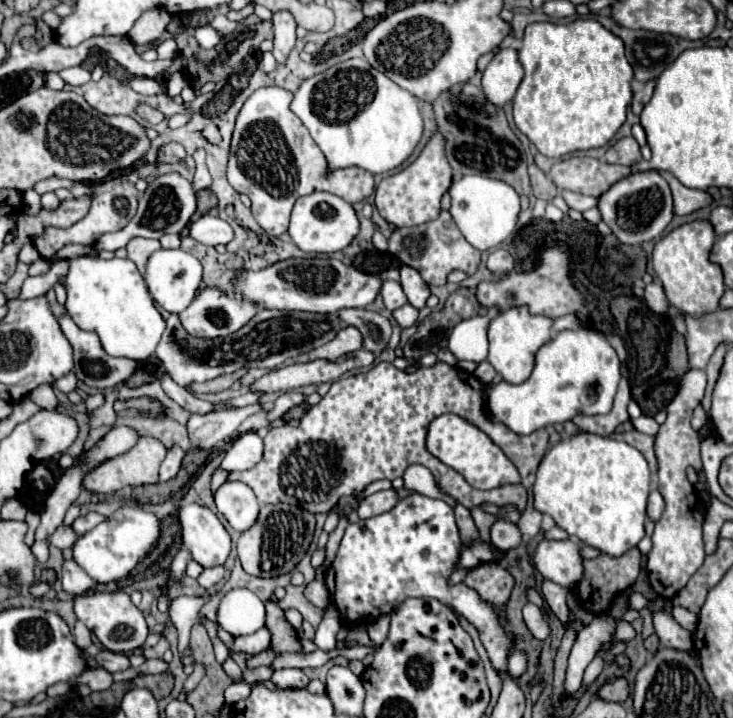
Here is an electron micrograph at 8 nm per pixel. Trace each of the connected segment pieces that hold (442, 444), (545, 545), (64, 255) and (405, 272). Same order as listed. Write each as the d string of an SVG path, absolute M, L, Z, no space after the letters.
M440 415L430 423L428 429L428 451L456 469L472 487L480 490L490 490L508 483L522 481L518 469L512 465L512 461L498 449L486 433L482 433L478 427L470 425L466 419L458 415Z
M544 539L534 555L536 569L550 581L558 583L564 589L574 589L576 583L582 579L582 543L574 539L564 541L548 541Z
M68 244L60 249L55 255L55 259L74 259L82 255L88 255L95 250L92 245L81 245L81 244Z
M402 265L400 273L402 273L400 283L402 283L402 289L408 297L408 303L414 305L416 309L422 309L426 305L426 299L430 297L430 289L428 289L426 281L422 281L420 273L408 265Z

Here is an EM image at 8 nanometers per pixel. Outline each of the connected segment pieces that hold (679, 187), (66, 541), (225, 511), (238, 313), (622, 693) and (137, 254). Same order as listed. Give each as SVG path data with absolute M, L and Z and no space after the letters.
M660 171L660 175L668 181L670 189L672 189L672 195L674 195L674 213L676 215L690 215L702 207L708 207L714 203L714 197L706 191L700 191L700 189L688 189L684 187L674 175L666 173L666 171Z
M58 527L52 535L50 535L50 545L56 545L56 547L60 547L60 549L68 549L68 547L72 547L74 543L76 543L76 539L78 539L78 535L74 533L74 529L72 527Z
M238 481L224 483L216 491L214 501L218 511L230 523L230 527L234 527L240 533L250 529L250 525L254 525L254 521L258 519L258 511L260 511L258 499L252 493L252 489L244 483L238 483Z
M202 287L200 293L194 297L194 301L180 313L182 327L194 335L194 337L204 337L204 339L214 339L214 337L226 337L240 327L244 327L258 311L258 305L252 301L240 301L230 295L226 295L218 287Z
M616 679L612 685L604 685L598 693L604 701L624 701L628 697L628 681Z
M132 239L128 245L126 245L126 251L128 251L128 259L136 263L136 267L140 271L144 271L144 265L146 265L146 259L150 257L150 253L158 251L160 249L160 243L156 239Z

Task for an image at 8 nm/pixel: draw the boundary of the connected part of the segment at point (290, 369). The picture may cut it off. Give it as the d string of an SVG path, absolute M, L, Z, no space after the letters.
M358 349L338 361L318 359L318 361L304 363L304 365L294 363L294 365L280 367L280 369L274 369L274 371L262 375L260 379L256 379L250 385L250 391L262 393L262 395L286 393L286 391L294 391L304 385L320 385L326 381L336 381L338 377L352 371L354 367L356 369L370 367L372 363L374 363L374 353L370 353L366 349Z

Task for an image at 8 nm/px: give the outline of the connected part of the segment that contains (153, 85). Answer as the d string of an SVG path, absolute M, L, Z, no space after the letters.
M136 77L136 79L130 79L126 83L132 85L132 89L142 93L142 95L160 95L166 91L162 83L158 83L156 79L146 79L146 77Z

